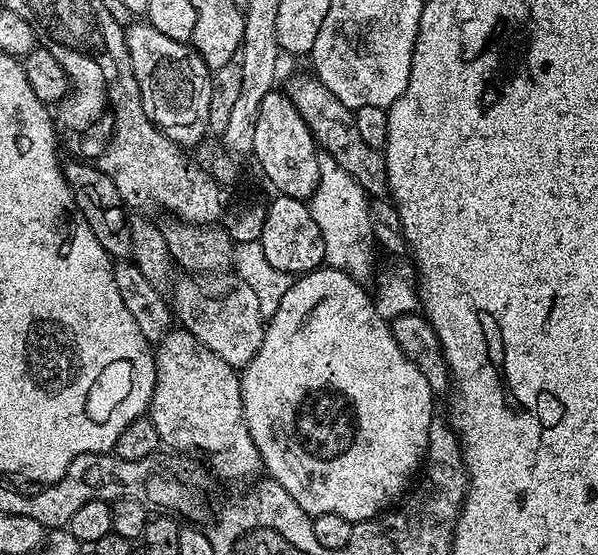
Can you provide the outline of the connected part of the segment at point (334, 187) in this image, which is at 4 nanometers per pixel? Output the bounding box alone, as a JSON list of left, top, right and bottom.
[307,154,374,285]

